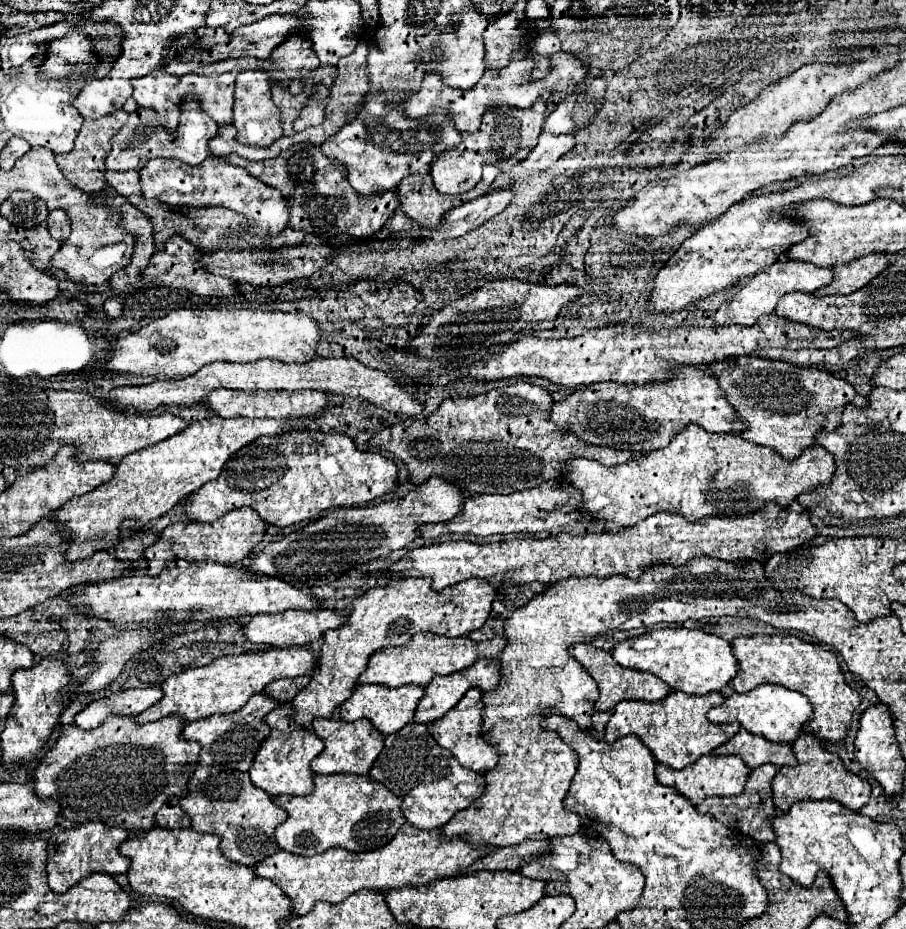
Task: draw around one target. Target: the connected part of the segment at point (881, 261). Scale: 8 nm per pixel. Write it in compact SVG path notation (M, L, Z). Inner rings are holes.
M868 254L856 258L842 266L832 266L834 280L828 286L822 286L814 292L814 296L828 296L828 294L850 294L866 286L874 276L878 276L888 266L888 258L884 254Z

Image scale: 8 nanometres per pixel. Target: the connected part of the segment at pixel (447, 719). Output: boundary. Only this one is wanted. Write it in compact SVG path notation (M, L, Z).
M472 688L450 710L450 714L442 716L442 720L438 720L436 724L432 722L432 726L430 726L434 740L440 746L448 748L464 768L474 770L474 772L488 772L488 770L492 770L498 764L498 752L496 752L496 748L492 744L488 744L486 738L484 738L484 734L482 734L482 712L484 712L482 692L478 688Z

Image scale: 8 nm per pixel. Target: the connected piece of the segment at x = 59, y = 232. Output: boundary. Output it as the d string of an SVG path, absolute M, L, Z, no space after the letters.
M52 210L48 220L46 220L46 228L50 232L52 238L68 238L70 234L70 226L68 226L68 218L66 218L66 212L64 210Z

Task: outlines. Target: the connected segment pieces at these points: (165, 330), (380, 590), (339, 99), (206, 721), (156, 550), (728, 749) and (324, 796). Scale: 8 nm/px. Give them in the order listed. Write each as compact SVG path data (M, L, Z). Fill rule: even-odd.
M178 308L170 314L152 320L138 332L122 332L114 340L114 348L108 352L108 370L128 372L134 376L190 376L202 366L212 362L256 362L262 358L274 358L280 362L308 362L316 356L316 342L320 330L308 316L284 314L284 312L262 312L253 309L188 309Z
M396 578L388 586L370 588L360 598L354 598L346 624L324 634L320 666L310 684L292 700L294 722L302 728L310 728L312 720L318 716L330 718L332 712L352 696L360 674L366 670L366 664L376 650L406 646L414 634L424 630L450 638L468 636L472 630L478 630L492 610L494 596L494 586L482 578L464 580L440 592L432 590L432 580L428 578Z
M360 44L350 56L344 56L338 62L338 78L334 80L334 86L330 90L326 120L320 126L310 128L312 142L322 144L328 136L336 134L336 130L340 130L346 124L346 110L350 110L356 102L360 102L364 94L370 90L366 56L368 46Z
M254 694L246 706L242 706L240 710L232 712L232 714L216 714L216 716L208 716L202 720L194 720L188 722L184 726L182 736L186 740L196 740L198 744L202 744L202 752L200 752L200 764L212 766L212 764L222 764L226 768L232 770L240 770L240 772L248 772L252 766L252 760L256 756L256 752L260 750L262 742L268 738L270 734L270 726L264 722L264 716L268 712L272 712L274 708L278 708L282 702L270 698L268 694Z
M252 508L232 510L232 522L224 522L220 518L212 524L202 524L202 522L172 524L144 552L148 560L148 574L158 576L170 560L178 560L178 558L188 562L212 560L218 564L240 564L254 550L254 546L264 538L264 532L266 532L266 522Z
M740 728L738 734L730 742L720 746L714 754L716 756L736 754L752 770L762 766L762 764L768 764L768 762L772 762L776 766L796 766L796 758L792 754L792 746L790 744L770 742L764 736L750 734L744 728Z
M314 776L314 786L314 792L308 796L274 798L288 812L288 820L276 828L276 842L286 852L314 856L336 846L352 852L376 850L386 846L406 822L400 810L400 798L370 776Z

